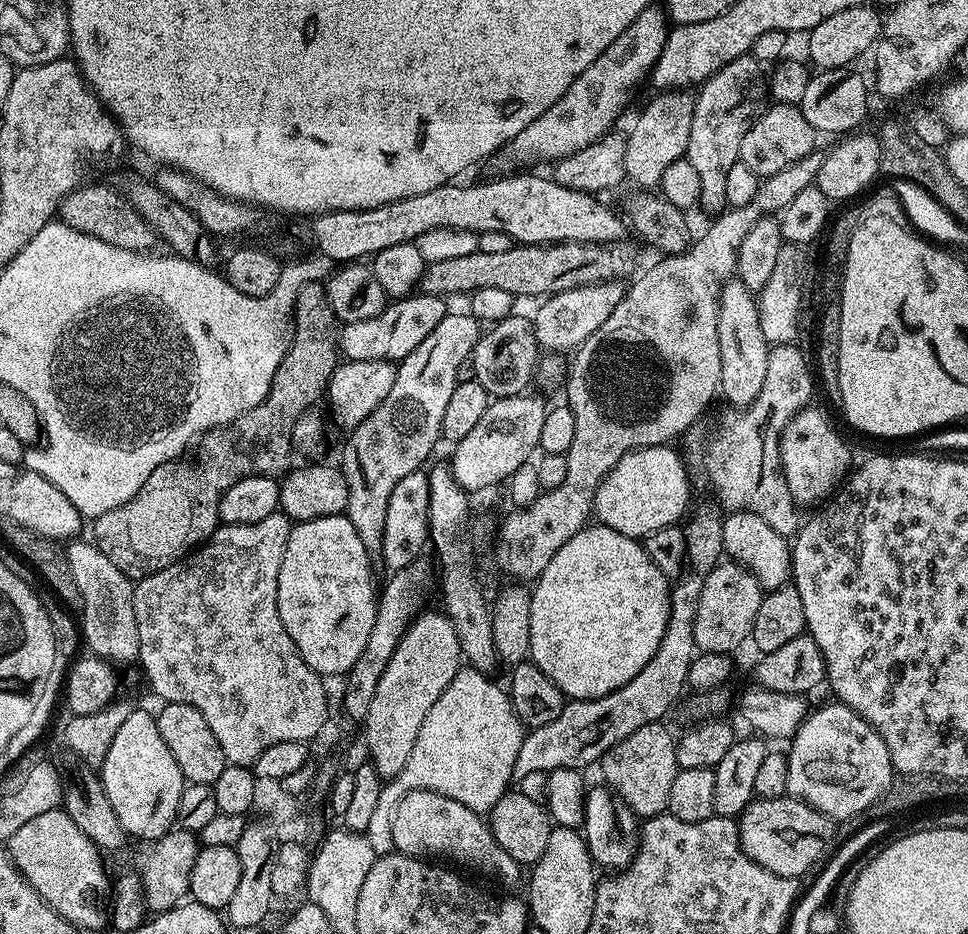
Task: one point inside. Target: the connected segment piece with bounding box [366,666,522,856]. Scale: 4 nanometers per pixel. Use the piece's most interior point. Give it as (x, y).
(466, 748)

